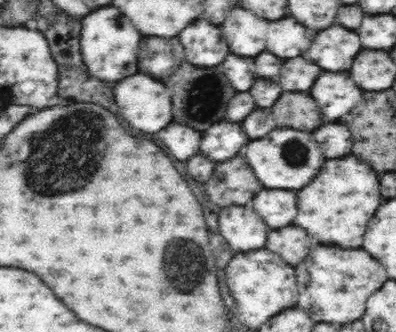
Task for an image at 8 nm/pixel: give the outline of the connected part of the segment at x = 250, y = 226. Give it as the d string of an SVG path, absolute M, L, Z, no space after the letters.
M232 206L224 208L218 218L220 234L238 252L250 252L266 246L266 236L270 228L252 208Z

